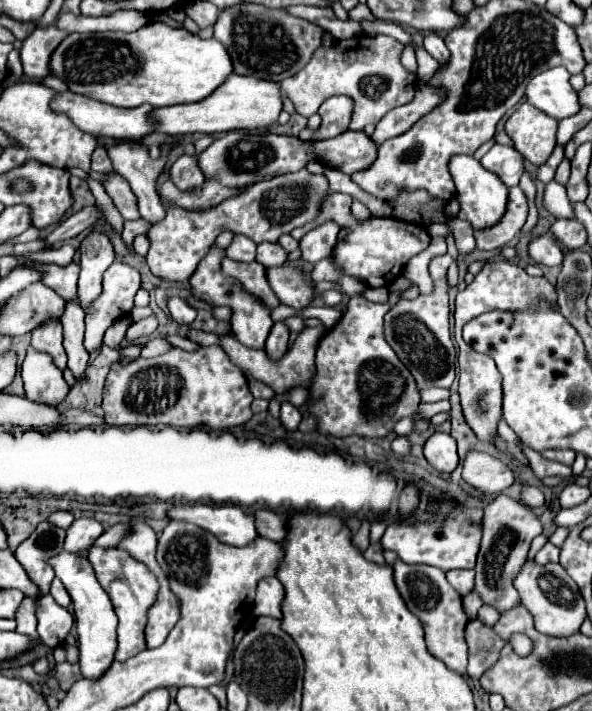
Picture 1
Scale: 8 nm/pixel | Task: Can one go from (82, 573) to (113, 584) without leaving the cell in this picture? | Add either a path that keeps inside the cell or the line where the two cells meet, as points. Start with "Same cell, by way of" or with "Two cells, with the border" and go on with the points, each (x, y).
Two cells, with the border (87, 557), (92, 563), (92, 568), (100, 586), (110, 597), (119, 620), (117, 625), (115, 661)

